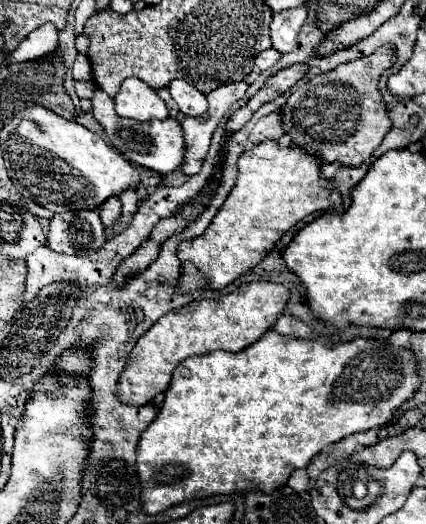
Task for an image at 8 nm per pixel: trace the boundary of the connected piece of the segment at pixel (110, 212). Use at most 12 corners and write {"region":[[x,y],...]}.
{"region":[[110,199],[100,207],[102,223],[114,225],[120,217],[120,199]]}

